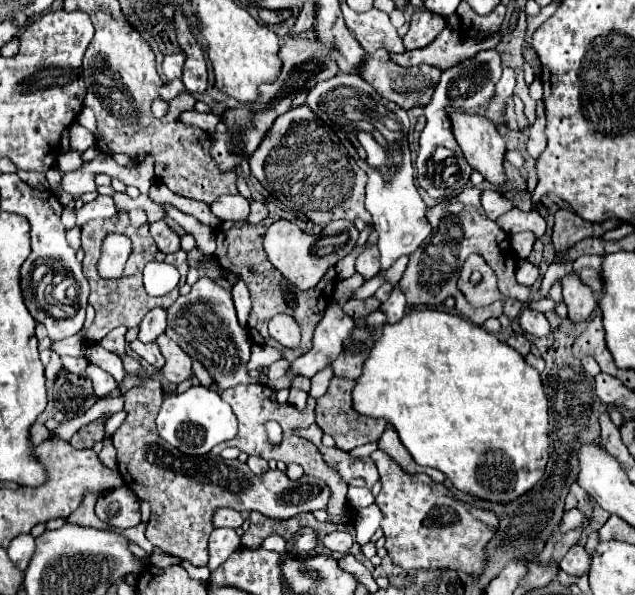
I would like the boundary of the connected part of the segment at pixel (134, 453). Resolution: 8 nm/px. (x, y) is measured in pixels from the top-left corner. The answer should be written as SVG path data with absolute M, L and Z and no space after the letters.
M148 379L146 383L126 391L124 409L128 413L126 421L114 433L112 441L118 451L118 471L122 469L124 483L134 491L138 499L144 499L152 505L152 515L146 527L146 539L160 551L168 555L176 555L180 559L190 561L192 565L206 565L208 563L208 540L214 525L212 513L216 507L232 507L236 511L260 511L272 519L290 519L304 511L324 509L330 501L330 487L314 477L300 477L298 481L288 479L282 471L268 471L264 475L254 475L246 463L226 461L220 455L204 455L204 457L190 457L180 453L176 447L166 443L154 425L154 419L162 405L162 387L156 379Z

